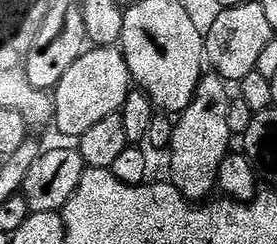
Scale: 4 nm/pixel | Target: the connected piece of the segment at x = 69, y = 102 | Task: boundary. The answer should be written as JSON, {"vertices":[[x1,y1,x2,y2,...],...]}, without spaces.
{"vertices":[[112,46,87,48,64,72,60,84,52,91,54,100,53,129,58,129,66,138,77,140,100,120,119,113,132,89,126,58,121,49]]}

